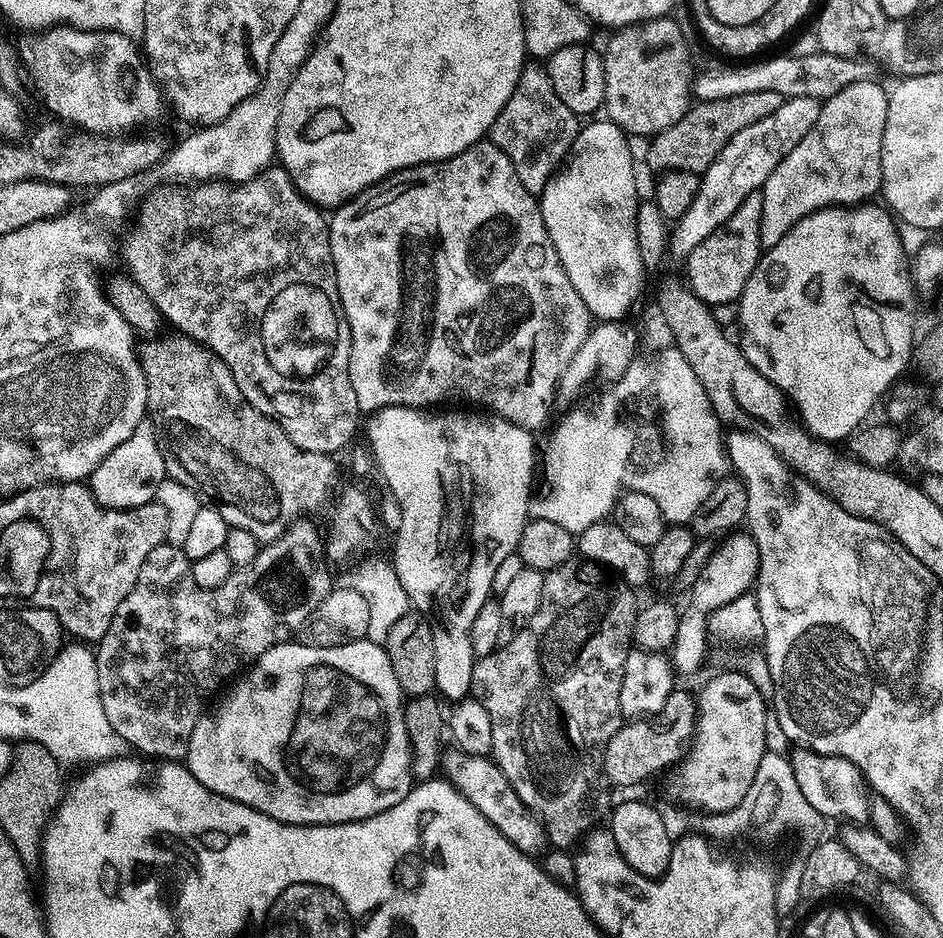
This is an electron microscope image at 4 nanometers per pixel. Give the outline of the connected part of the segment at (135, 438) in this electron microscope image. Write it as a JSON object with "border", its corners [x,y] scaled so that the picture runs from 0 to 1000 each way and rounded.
{"border":[[[153,447],[150,452],[142,454],[142,463],[129,471],[129,475],[121,475],[112,488],[98,502],[95,519],[100,531],[110,542],[150,542],[153,537],[160,537],[164,534],[165,525],[172,518],[176,510],[174,502],[174,480],[168,468],[165,453],[160,447]]]}

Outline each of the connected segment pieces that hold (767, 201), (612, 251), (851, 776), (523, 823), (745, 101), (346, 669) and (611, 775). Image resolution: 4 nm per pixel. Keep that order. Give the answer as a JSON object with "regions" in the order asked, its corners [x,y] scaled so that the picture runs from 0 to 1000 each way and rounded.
{"regions":[[[[924,83],[897,92],[897,96],[889,96],[884,104],[871,110],[862,138],[812,190],[808,201],[807,265],[825,262],[852,230],[873,222],[914,217],[933,205],[941,116],[940,94]]],[[[628,126],[622,131],[616,135],[607,154],[600,178],[591,182],[581,193],[581,197],[571,206],[573,227],[579,237],[583,258],[587,258],[587,267],[592,267],[596,288],[600,288],[604,301],[609,301],[609,309],[613,309],[617,322],[621,322],[624,332],[633,342],[657,343],[673,326],[674,319],[683,307],[685,278],[679,272],[674,253],[674,229],[681,216],[679,205],[674,201],[677,175],[670,167],[667,146],[651,129],[644,126]]],[[[843,796],[837,803],[839,820],[845,830],[849,845],[854,848],[855,855],[867,864],[871,871],[889,872],[902,877],[913,877],[920,870],[922,850],[918,845],[918,833],[908,814],[887,805],[867,804],[861,797]]],[[[483,795],[476,799],[469,806],[470,830],[483,838],[496,852],[498,859],[503,859],[503,864],[519,874],[540,898],[549,902],[556,913],[576,914],[583,903],[577,875],[558,859],[558,855],[554,855],[554,851],[549,851],[545,838],[541,838],[526,811],[517,806],[494,803]]],[[[799,96],[795,100],[778,100],[774,104],[739,110],[731,114],[729,122],[719,130],[715,130],[715,134],[690,146],[685,158],[685,175],[691,179],[702,179],[701,181],[724,181],[745,186],[753,173],[761,168],[774,147],[783,143],[783,139],[791,139],[791,134],[808,130],[808,126],[815,125],[821,117],[829,113],[832,106],[834,103],[821,96]]],[[[387,680],[353,691],[334,691],[332,687],[321,684],[292,687],[286,693],[282,693],[282,697],[273,701],[271,707],[266,709],[245,732],[232,743],[233,752],[226,759],[225,756],[217,758],[210,774],[206,774],[197,807],[197,818],[206,825],[206,829],[210,829],[210,834],[214,834],[214,838],[218,838],[227,846],[239,849],[248,855],[257,855],[286,872],[295,872],[295,876],[366,878],[387,874],[397,868],[414,864],[414,859],[422,859],[422,855],[426,855],[426,851],[431,851],[431,846],[439,839],[437,801],[428,769],[431,742],[424,736],[422,723],[418,721],[414,701],[400,683]]],[[[721,731],[714,732],[702,757],[686,765],[670,765],[659,771],[641,801],[639,830],[657,840],[670,840],[720,814],[738,778],[739,762],[739,743]]]]}

